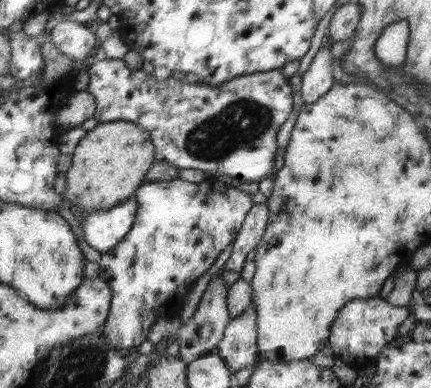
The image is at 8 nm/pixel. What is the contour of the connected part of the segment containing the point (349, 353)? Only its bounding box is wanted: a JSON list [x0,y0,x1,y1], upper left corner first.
[330,296,409,370]

